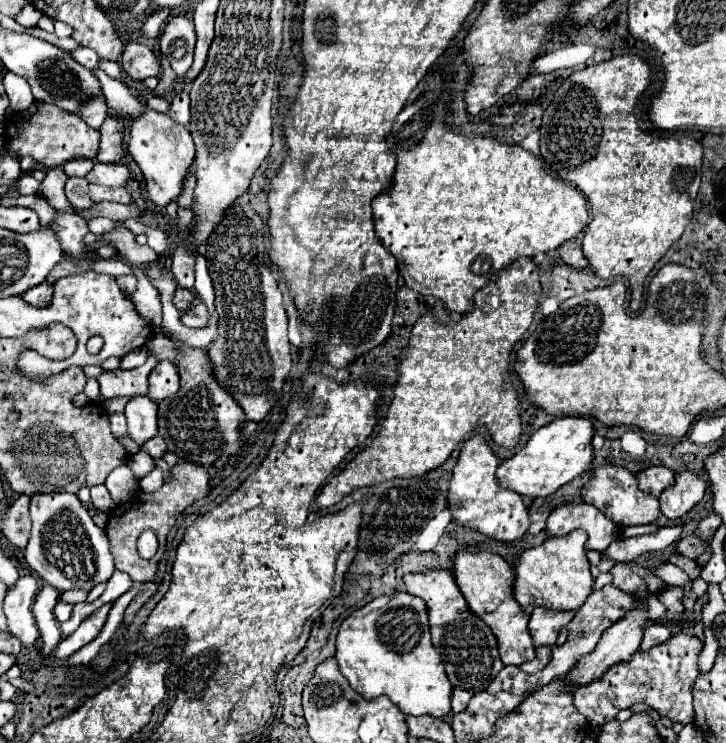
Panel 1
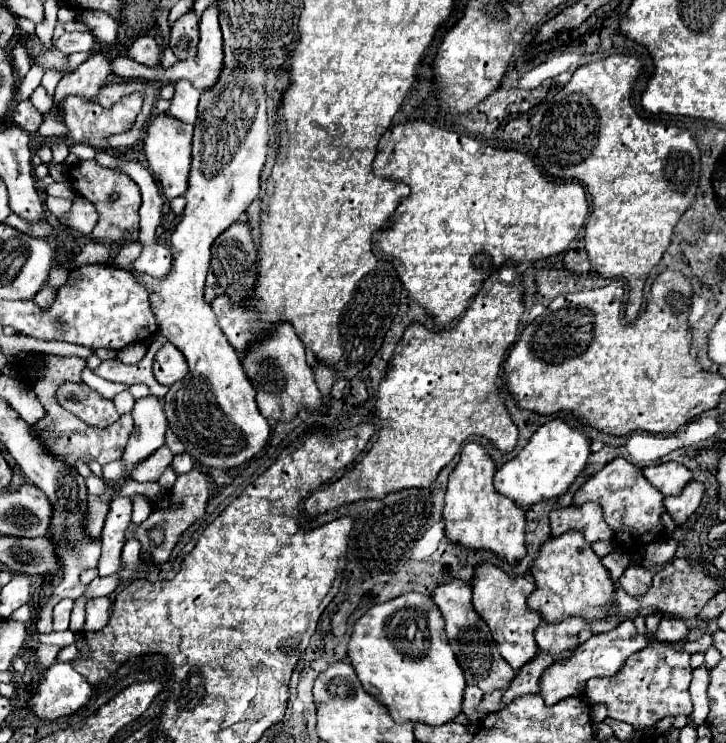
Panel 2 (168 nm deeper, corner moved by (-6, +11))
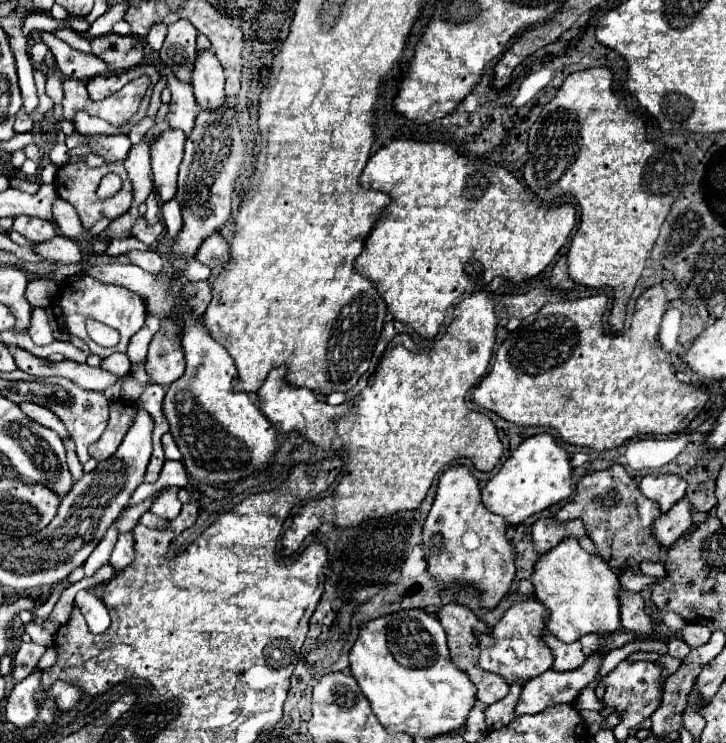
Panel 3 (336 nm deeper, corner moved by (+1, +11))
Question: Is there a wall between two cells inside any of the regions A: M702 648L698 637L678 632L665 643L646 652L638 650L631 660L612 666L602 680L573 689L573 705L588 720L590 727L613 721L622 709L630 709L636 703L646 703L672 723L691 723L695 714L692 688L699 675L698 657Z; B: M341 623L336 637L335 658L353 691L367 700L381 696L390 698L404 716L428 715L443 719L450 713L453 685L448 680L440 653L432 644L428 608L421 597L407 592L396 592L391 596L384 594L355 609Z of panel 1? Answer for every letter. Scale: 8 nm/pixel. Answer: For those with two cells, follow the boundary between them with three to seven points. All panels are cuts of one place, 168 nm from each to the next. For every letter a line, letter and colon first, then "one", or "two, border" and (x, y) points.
A: one
B: one

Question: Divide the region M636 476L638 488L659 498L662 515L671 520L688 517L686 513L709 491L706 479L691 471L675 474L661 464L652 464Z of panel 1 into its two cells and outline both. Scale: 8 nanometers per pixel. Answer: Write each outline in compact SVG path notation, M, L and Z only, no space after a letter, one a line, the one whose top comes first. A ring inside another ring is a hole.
M652 464L651 467L646 468L646 470L641 471L636 476L639 489L659 498L664 489L675 483L677 474L661 464L656 466Z
M691 471L680 472L675 477L675 483L659 496L662 515L671 520L688 517L686 513L702 501L704 491L707 495L709 489L706 479L697 477Z

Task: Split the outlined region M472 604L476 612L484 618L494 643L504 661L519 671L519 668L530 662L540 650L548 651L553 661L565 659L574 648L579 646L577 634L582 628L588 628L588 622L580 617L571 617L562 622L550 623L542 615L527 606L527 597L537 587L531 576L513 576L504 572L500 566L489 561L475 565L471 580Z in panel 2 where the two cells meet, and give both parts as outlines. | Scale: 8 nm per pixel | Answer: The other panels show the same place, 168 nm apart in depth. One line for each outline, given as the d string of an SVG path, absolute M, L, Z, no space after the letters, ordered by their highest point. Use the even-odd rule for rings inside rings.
M489 561L475 565L473 580L471 580L473 596L472 604L476 612L484 618L494 643L504 661L519 671L519 668L530 662L540 649L534 637L536 627L540 625L542 615L527 606L527 597L537 587L531 576L513 576L504 572L500 566Z
M571 617L555 623L542 619L534 631L534 637L539 649L548 651L553 661L557 661L565 659L579 646L577 634L582 628L588 628L588 622L580 617Z

